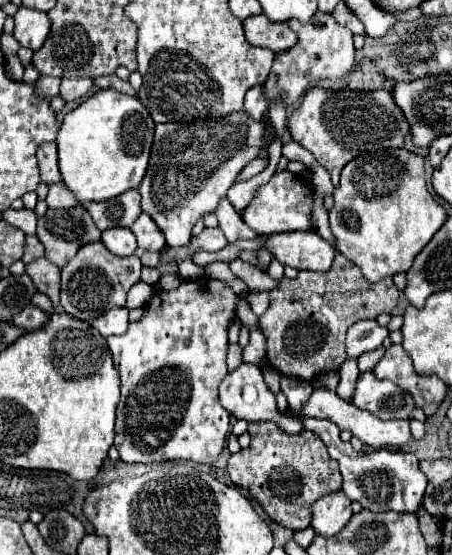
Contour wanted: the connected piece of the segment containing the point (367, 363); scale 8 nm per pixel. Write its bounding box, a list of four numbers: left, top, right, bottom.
[357,348,383,374]

